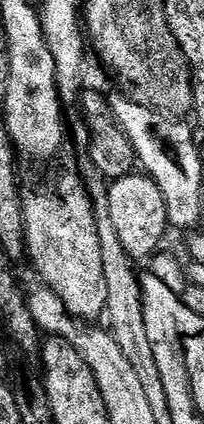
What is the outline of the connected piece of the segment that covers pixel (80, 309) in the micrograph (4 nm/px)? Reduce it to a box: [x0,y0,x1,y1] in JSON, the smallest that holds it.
[22,173,108,323]

